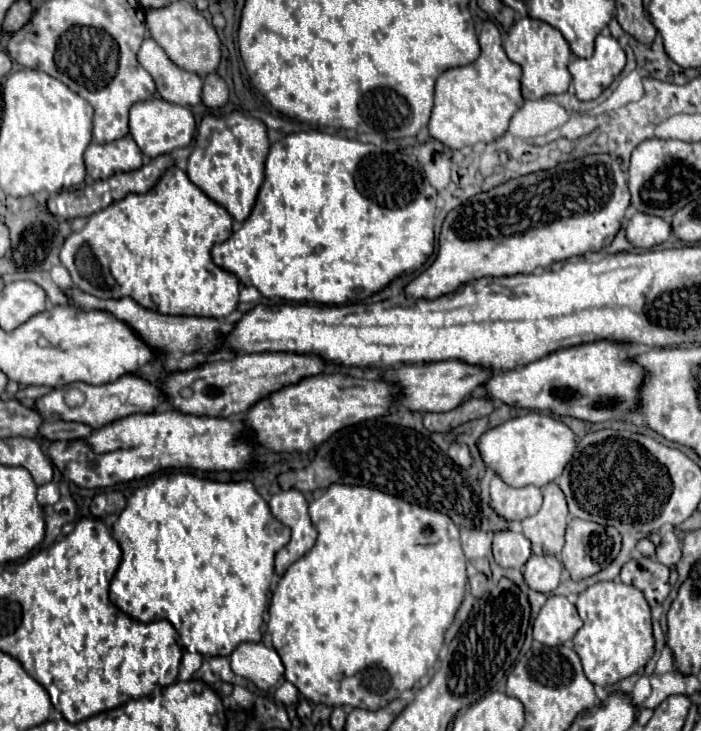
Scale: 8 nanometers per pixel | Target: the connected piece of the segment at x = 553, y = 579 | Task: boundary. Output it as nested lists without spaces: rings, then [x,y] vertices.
[[[531,556],[525,564],[523,578],[531,590],[549,594],[559,586],[561,576],[561,562],[555,556]]]

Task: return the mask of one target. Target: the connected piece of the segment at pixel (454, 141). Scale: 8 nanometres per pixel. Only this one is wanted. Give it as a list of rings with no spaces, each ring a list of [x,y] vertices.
[[[493,22],[483,24],[479,44],[481,56],[473,64],[445,70],[435,84],[429,134],[453,150],[497,140],[507,132],[511,116],[525,104],[521,94],[521,68],[507,58],[501,44],[501,32]]]

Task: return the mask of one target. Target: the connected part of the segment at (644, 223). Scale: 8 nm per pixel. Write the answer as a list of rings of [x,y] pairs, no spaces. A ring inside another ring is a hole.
[[[627,209],[626,220],[625,236],[635,248],[649,250],[671,236],[671,224],[659,216],[647,216],[635,209]]]

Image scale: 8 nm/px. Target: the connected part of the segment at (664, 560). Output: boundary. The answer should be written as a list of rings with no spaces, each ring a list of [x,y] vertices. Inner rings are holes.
[[[669,530],[669,532],[663,534],[661,544],[657,546],[655,558],[657,558],[657,562],[661,562],[665,566],[675,566],[679,562],[679,558],[681,558],[681,542],[675,536],[673,530]]]

